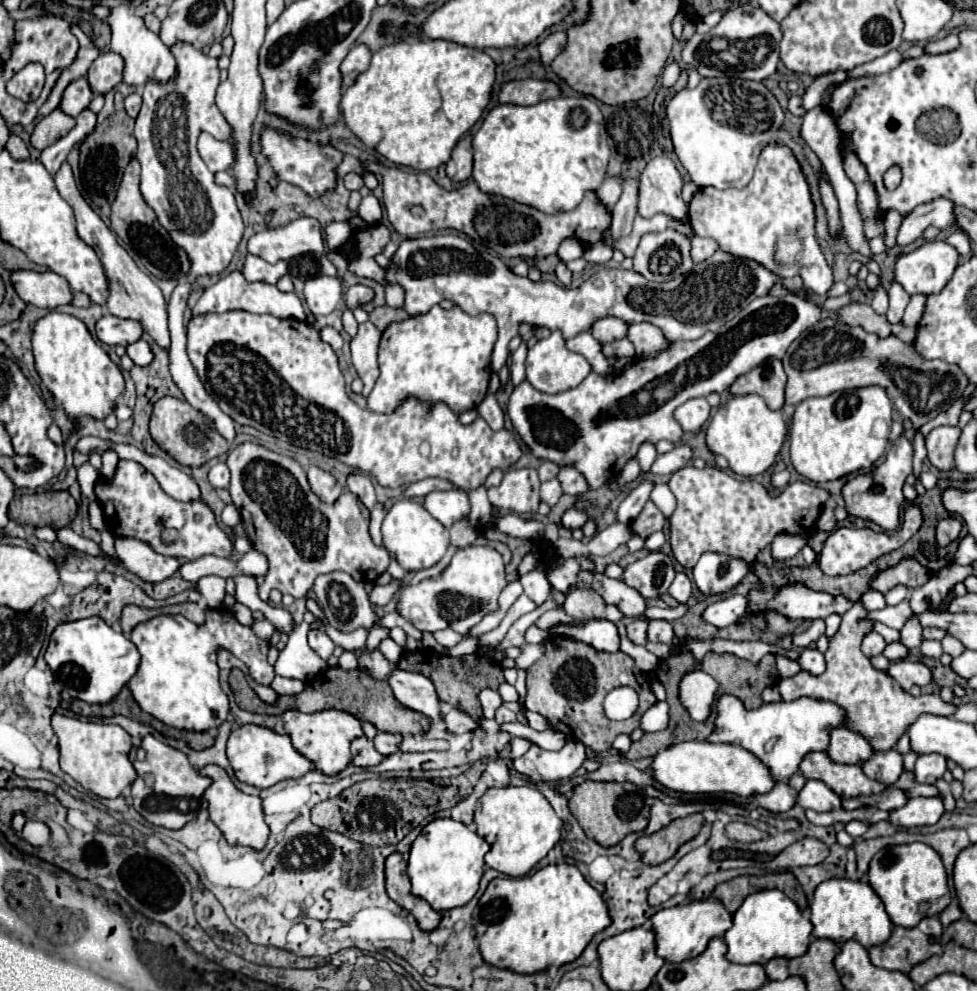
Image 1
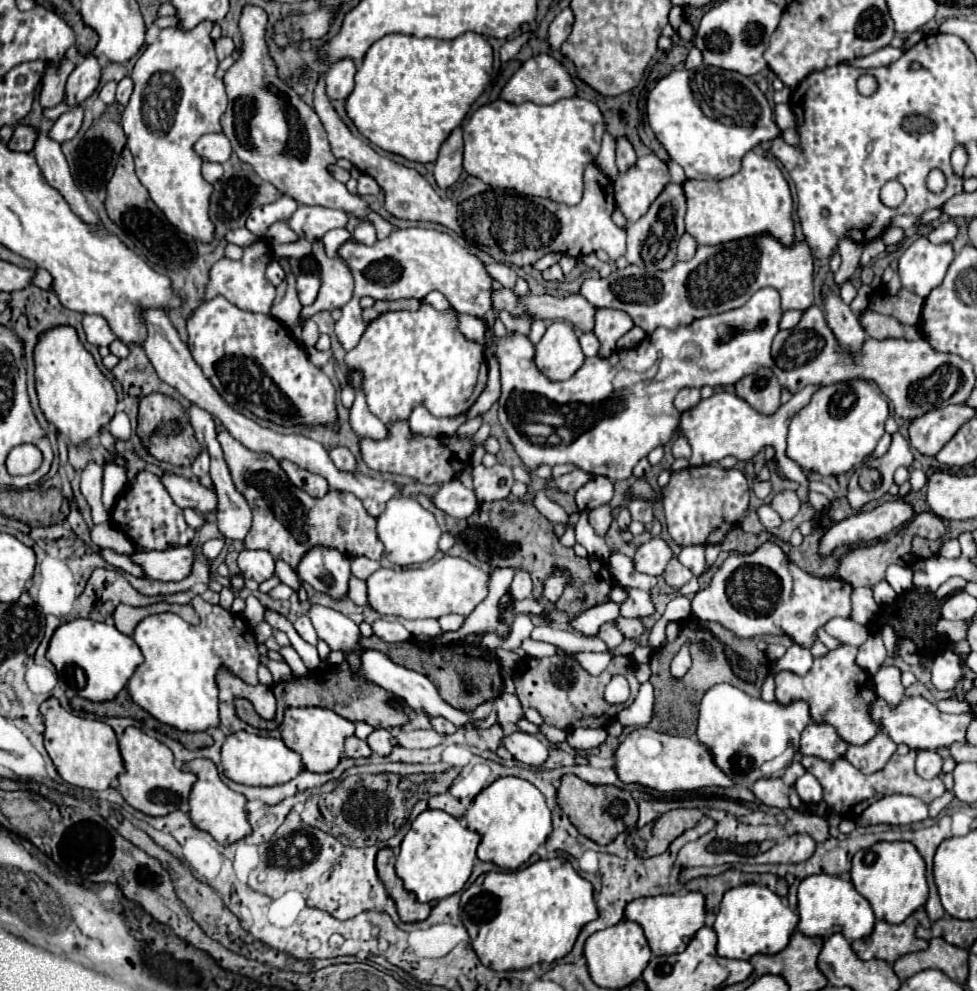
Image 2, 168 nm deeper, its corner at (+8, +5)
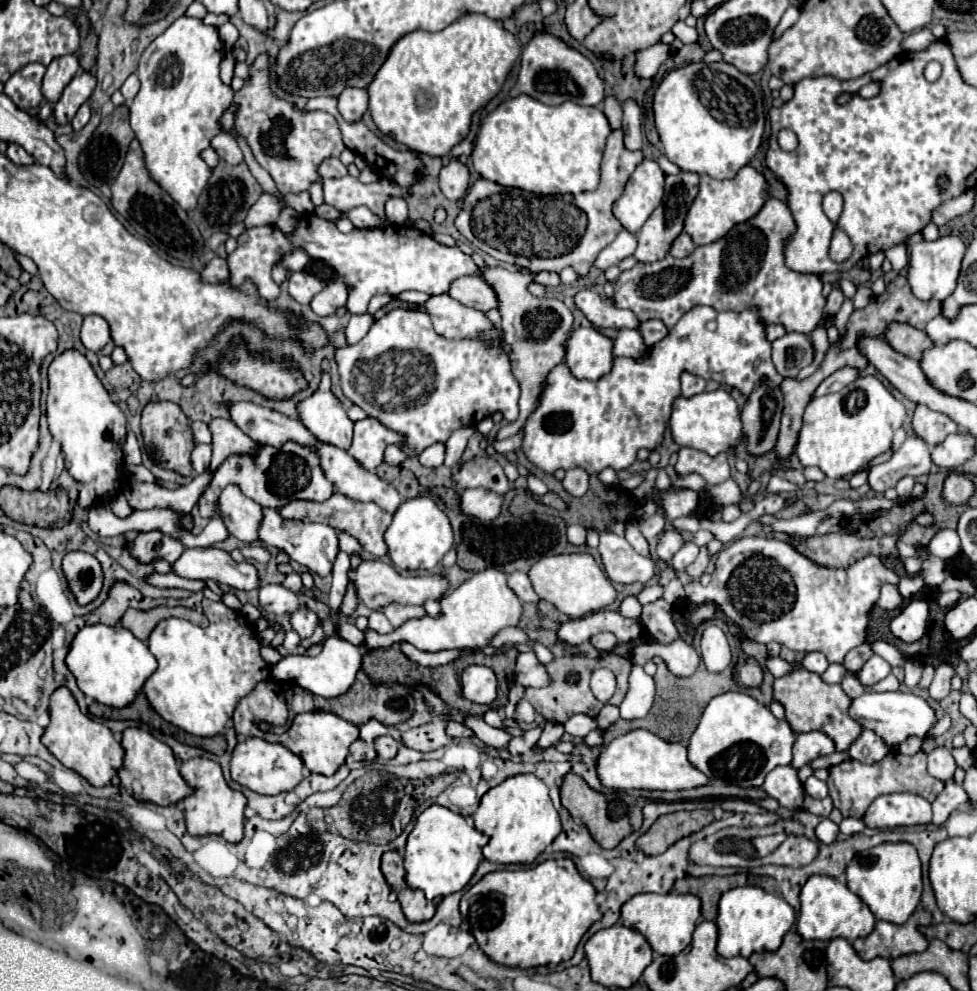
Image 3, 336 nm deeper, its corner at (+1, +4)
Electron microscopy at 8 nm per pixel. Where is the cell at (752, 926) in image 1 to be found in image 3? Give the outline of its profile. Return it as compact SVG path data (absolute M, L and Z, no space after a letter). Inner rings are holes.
M734 887L718 901L716 951L724 957L750 957L754 951L776 951L794 921L796 911L780 895L766 893L760 887Z

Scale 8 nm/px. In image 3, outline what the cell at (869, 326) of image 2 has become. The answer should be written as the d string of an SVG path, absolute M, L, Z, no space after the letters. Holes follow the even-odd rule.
M892 323L888 327L888 339L886 339L898 353L912 357L912 359L922 359L922 353L926 349L932 349L934 343L928 339L928 335L916 327L908 327L906 323Z

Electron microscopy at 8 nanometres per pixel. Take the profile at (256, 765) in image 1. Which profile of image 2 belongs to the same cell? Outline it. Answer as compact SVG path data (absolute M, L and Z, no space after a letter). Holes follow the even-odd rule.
M233 732L225 738L225 744L221 748L221 764L223 764L223 774L239 784L247 786L275 786L281 782L289 782L303 770L301 756L293 750L289 750L281 738L271 738L271 736L257 736L249 732Z

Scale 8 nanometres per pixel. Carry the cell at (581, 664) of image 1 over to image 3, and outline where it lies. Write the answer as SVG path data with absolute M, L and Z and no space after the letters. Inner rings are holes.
M578 655L576 657L558 657L556 661L552 661L548 665L548 673L552 677L550 687L544 687L544 689L532 689L530 687L530 689L526 689L526 699L534 705L534 709L546 721L566 723L576 713L584 713L584 715L596 717L598 711L602 709L602 703L590 691L590 675L592 675L592 671L596 671L600 667L608 667L618 679L616 693L610 699L612 705L618 705L624 699L626 691L628 691L628 671L632 669L632 663L628 659L624 659L624 657L618 657L618 655L606 655L602 659L588 659L588 657L578 657Z

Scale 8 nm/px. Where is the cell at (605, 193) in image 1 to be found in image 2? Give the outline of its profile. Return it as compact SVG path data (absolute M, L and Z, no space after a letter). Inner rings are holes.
M605 134L605 136L603 136L603 144L601 144L601 152L599 152L597 160L595 160L597 168L599 168L607 178L611 178L613 182L615 182L617 176L619 176L617 164L615 164L615 144L617 144L617 142L615 142L609 134Z

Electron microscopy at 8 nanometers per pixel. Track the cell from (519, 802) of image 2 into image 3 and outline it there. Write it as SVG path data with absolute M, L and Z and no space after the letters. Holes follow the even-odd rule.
M514 775L484 793L478 811L474 813L474 827L490 835L484 847L484 857L498 865L534 863L534 859L558 837L562 831L558 811L554 809L548 787L536 775Z

